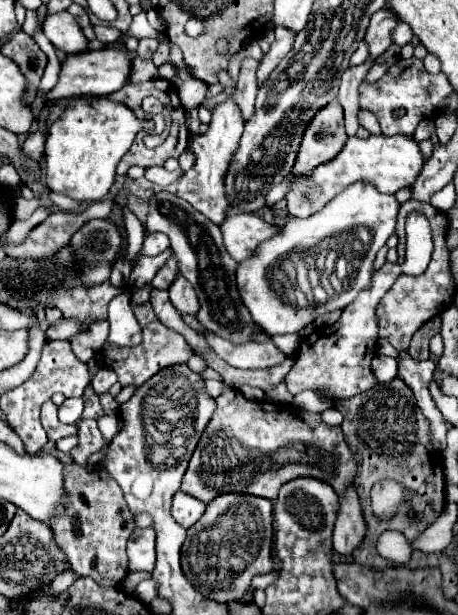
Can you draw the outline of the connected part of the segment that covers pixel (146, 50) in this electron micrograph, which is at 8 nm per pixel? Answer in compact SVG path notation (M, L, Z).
M144 38L139 41L137 55L145 59L151 59L154 52L157 50L159 41L153 38Z

